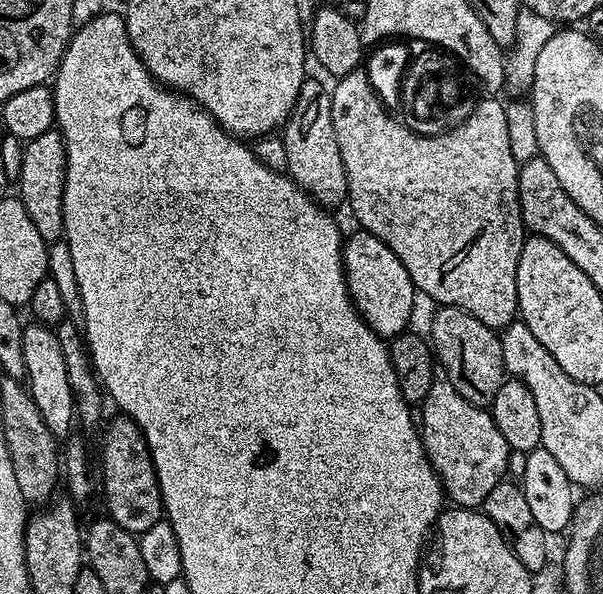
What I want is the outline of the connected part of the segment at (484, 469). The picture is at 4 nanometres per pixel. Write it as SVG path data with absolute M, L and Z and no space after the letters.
M439 367L432 370L430 391L424 397L422 408L424 414L419 414L418 421L422 426L424 450L438 475L440 485L444 488L445 498L453 506L461 509L483 506L486 495L490 495L490 491L494 491L494 487L498 487L498 483L505 480L507 473L504 472L508 469L508 456L510 456L506 439L502 439L502 431L498 431L491 412L462 399L462 395L454 391L454 383L450 383L446 371Z

